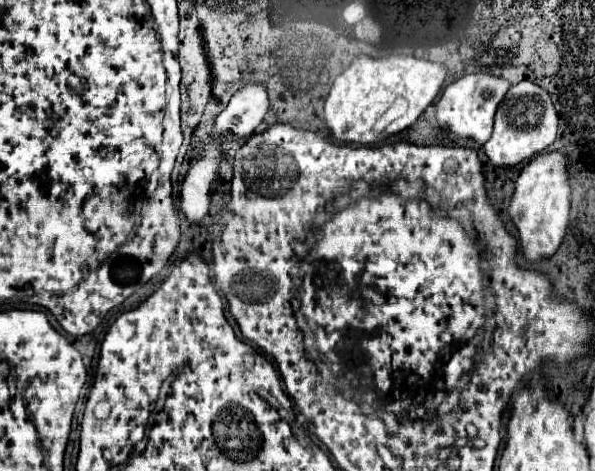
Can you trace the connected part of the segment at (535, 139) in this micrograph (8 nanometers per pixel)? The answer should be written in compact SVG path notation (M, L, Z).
M522 80L514 84L500 102L494 120L494 132L492 138L484 144L484 152L488 156L488 162L494 164L496 168L516 166L544 152L556 140L556 134L558 134L558 116L548 92L532 84L530 80Z

